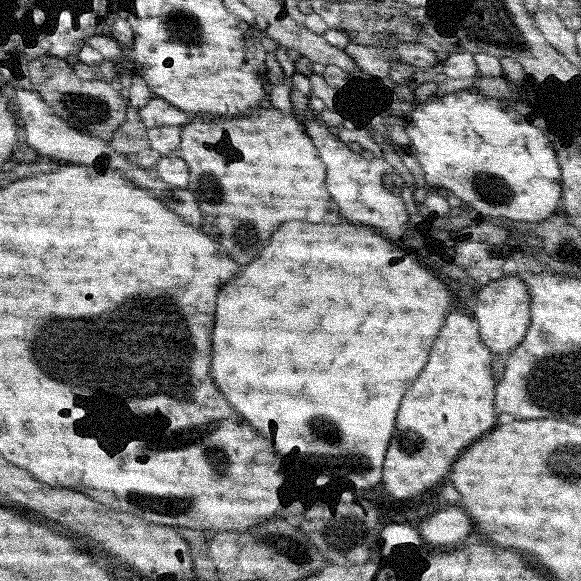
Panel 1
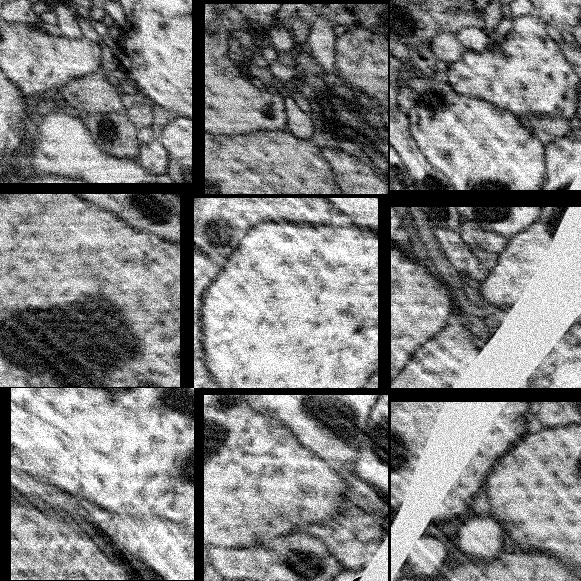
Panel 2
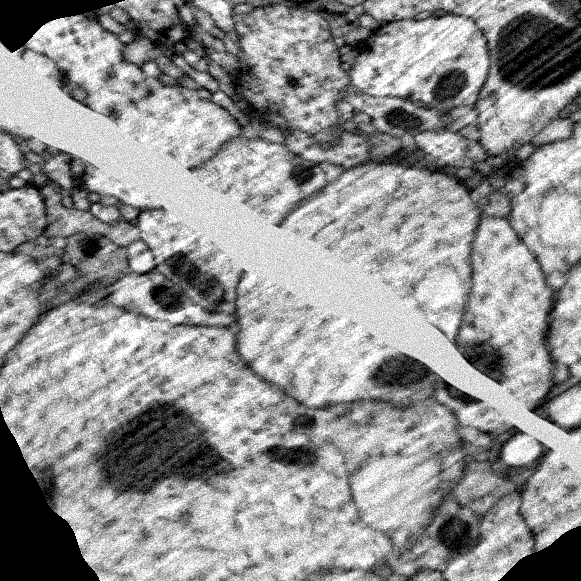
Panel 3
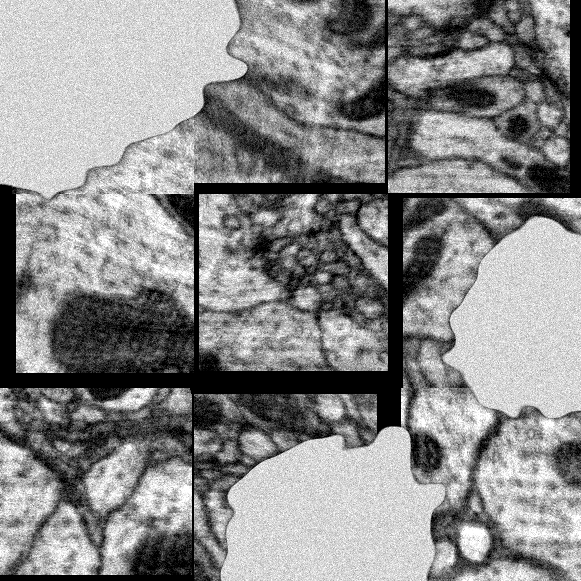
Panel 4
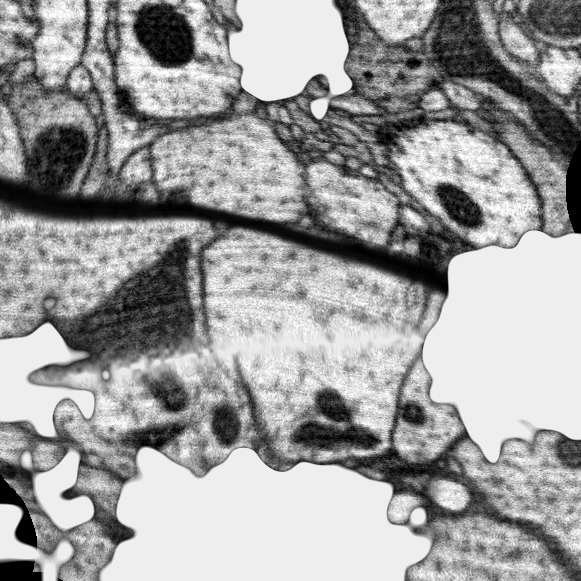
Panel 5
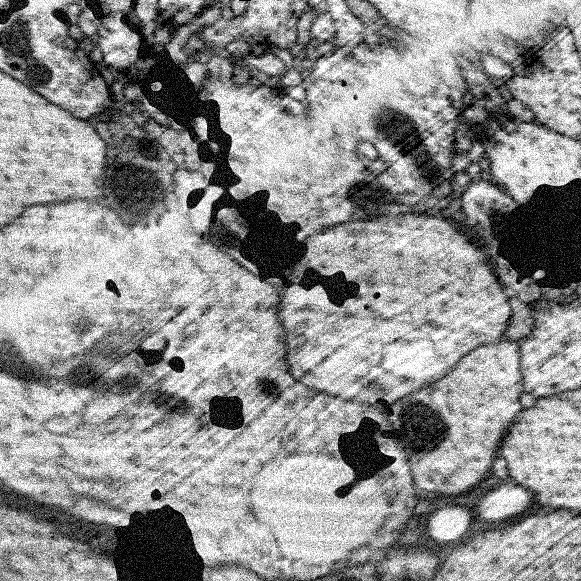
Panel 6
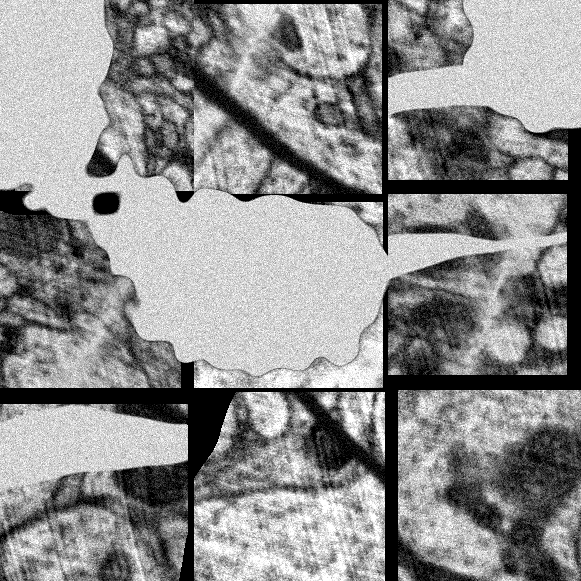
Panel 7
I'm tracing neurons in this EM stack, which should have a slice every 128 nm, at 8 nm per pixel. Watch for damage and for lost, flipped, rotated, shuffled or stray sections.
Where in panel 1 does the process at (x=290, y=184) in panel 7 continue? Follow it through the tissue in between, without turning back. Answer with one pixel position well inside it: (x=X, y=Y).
(x=504, y=307)

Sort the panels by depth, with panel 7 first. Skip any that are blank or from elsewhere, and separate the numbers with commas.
7, 5, 1, 4, 2, 3, 6

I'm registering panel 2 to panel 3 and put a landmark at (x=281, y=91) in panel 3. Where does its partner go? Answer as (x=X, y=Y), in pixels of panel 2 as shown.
(x=353, y=117)

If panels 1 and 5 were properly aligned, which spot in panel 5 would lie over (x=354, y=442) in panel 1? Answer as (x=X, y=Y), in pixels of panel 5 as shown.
(x=360, y=416)

